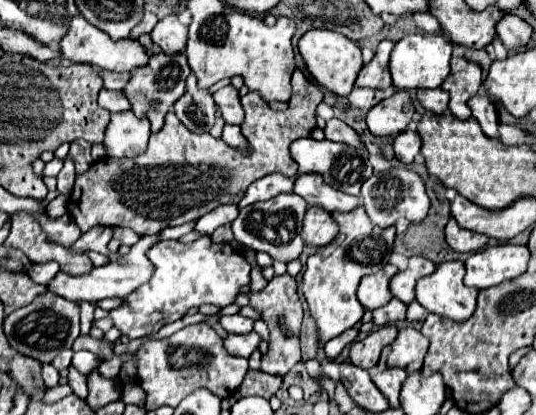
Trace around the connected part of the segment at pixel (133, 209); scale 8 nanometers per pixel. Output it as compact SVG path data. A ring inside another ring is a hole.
M295 69L292 84L293 97L289 101L289 107L279 113L271 111L269 105L263 99L259 99L259 95L247 93L245 97L241 97L241 105L245 111L241 131L249 143L249 151L245 153L241 149L229 147L223 139L215 139L209 133L205 135L189 133L187 127L181 127L181 123L177 123L173 111L169 111L169 115L165 117L165 127L157 133L151 133L145 153L137 155L135 159L109 159L107 163L99 161L91 165L87 173L77 175L75 187L69 195L71 203L67 205L67 213L75 219L77 227L83 233L89 231L91 227L105 225L105 227L129 227L139 235L157 235L165 227L183 225L183 223L201 219L205 213L217 209L219 205L237 205L241 197L245 195L247 187L253 181L269 173L281 173L287 177L295 177L297 163L293 163L289 155L289 145L295 139L311 137L311 131L317 127L315 109L323 101L323 93L319 85L315 85L301 73L301 69Z

